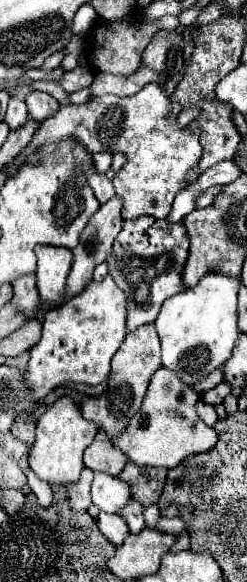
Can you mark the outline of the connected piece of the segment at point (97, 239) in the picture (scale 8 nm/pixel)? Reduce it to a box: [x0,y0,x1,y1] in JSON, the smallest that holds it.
[57,196,123,306]

